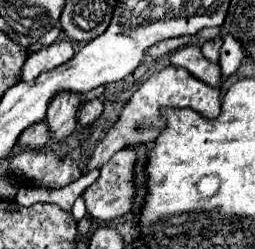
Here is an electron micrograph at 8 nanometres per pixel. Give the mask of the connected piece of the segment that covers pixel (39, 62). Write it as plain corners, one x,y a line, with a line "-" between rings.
54,41
48,47
38,49
36,53
32,53
22,69
22,79
30,81
36,79
42,71
50,71
62,63
66,63
68,59
72,59
74,55
74,45
70,41

